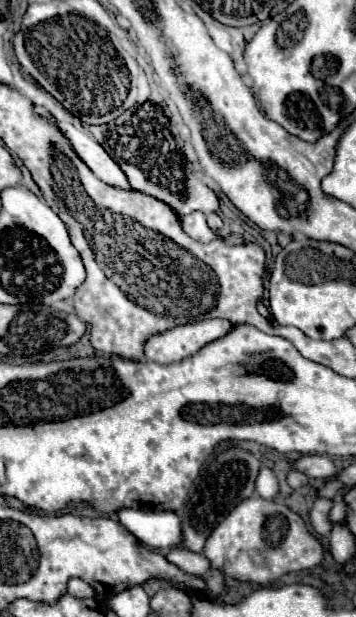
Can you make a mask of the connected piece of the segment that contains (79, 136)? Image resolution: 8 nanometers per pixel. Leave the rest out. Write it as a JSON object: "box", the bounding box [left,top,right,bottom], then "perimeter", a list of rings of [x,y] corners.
{"box":[56,121,130,189],"perimeter":[[[56,121],[56,125],[58,125],[58,129],[62,129],[62,133],[66,133],[70,143],[74,145],[74,151],[78,153],[78,157],[82,157],[82,161],[92,169],[92,173],[98,179],[106,181],[108,185],[120,187],[120,189],[130,189],[130,183],[126,181],[126,175],[122,173],[122,169],[118,169],[114,159],[98,145],[98,141],[94,141],[94,137],[78,131],[70,123]]]}

